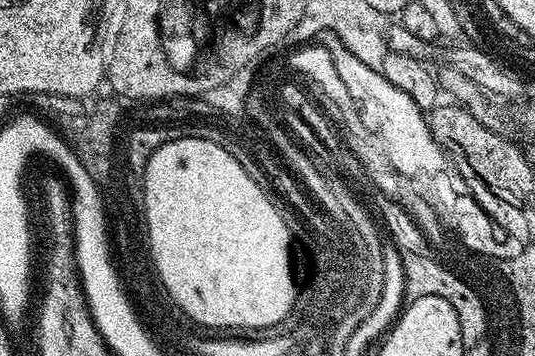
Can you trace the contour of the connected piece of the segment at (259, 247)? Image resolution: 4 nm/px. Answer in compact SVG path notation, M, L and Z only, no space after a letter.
M178 135L174 142L165 142L158 147L146 165L144 178L145 226L148 229L148 242L153 265L173 302L179 307L195 311L196 317L201 317L201 323L206 330L224 331L280 326L295 309L299 289L298 286L295 287L295 279L289 273L285 273L285 229L281 229L281 221L277 221L277 216L282 210L278 206L273 206L274 198L272 196L269 198L263 190L265 190L263 185L256 182L240 166L233 152L226 150L220 140L210 139L205 135L192 135L189 138Z

